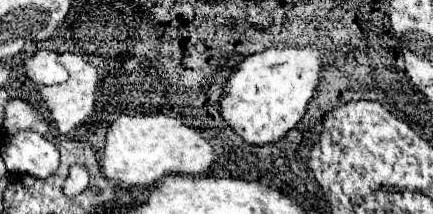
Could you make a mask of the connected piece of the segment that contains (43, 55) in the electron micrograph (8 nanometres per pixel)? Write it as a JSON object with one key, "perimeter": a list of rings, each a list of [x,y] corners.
{"perimeter":[[[37,51],[31,57],[25,57],[21,61],[21,73],[25,79],[37,83],[37,85],[55,85],[63,83],[69,75],[59,65],[59,55],[53,51]]]}

